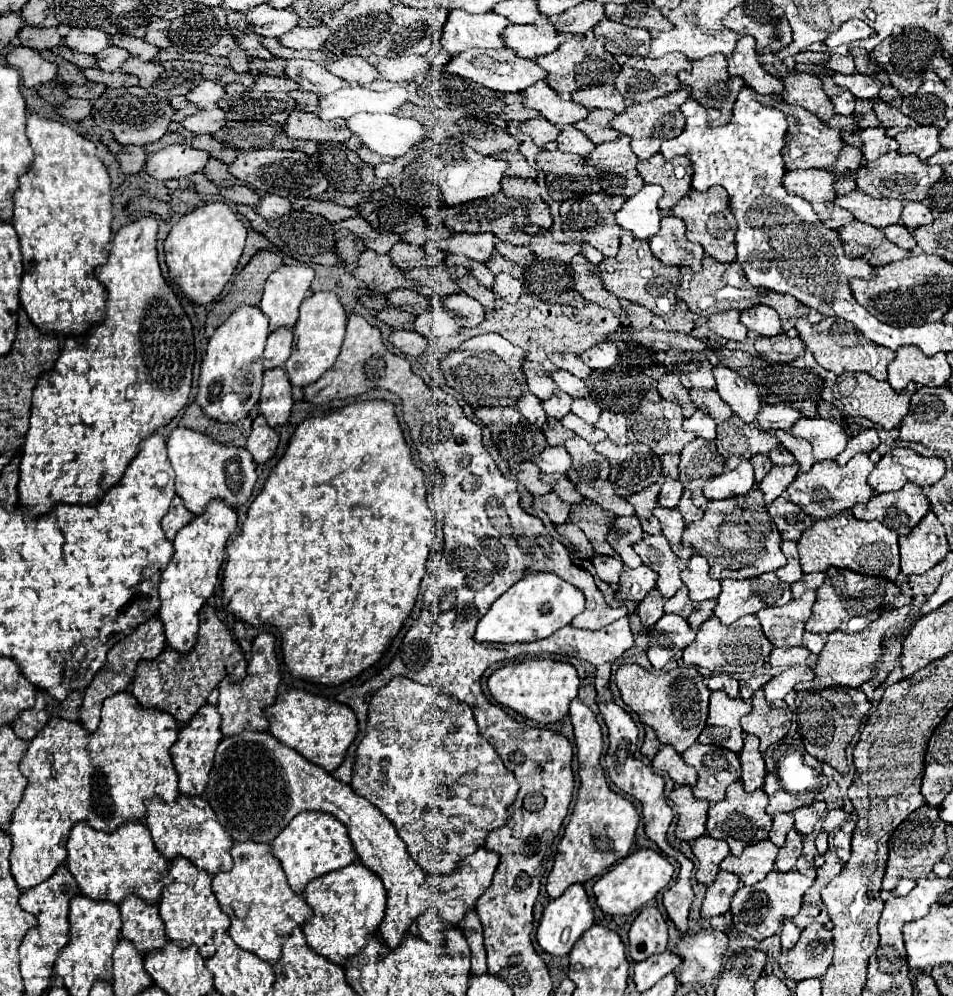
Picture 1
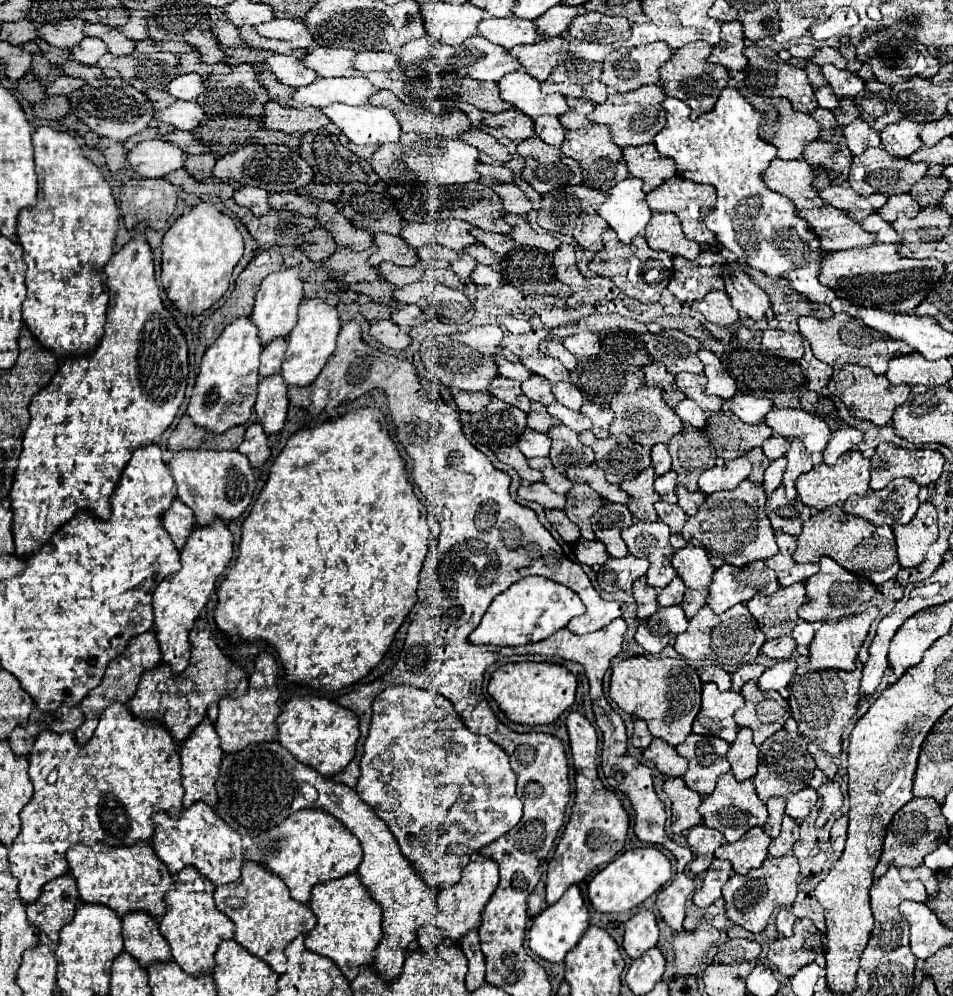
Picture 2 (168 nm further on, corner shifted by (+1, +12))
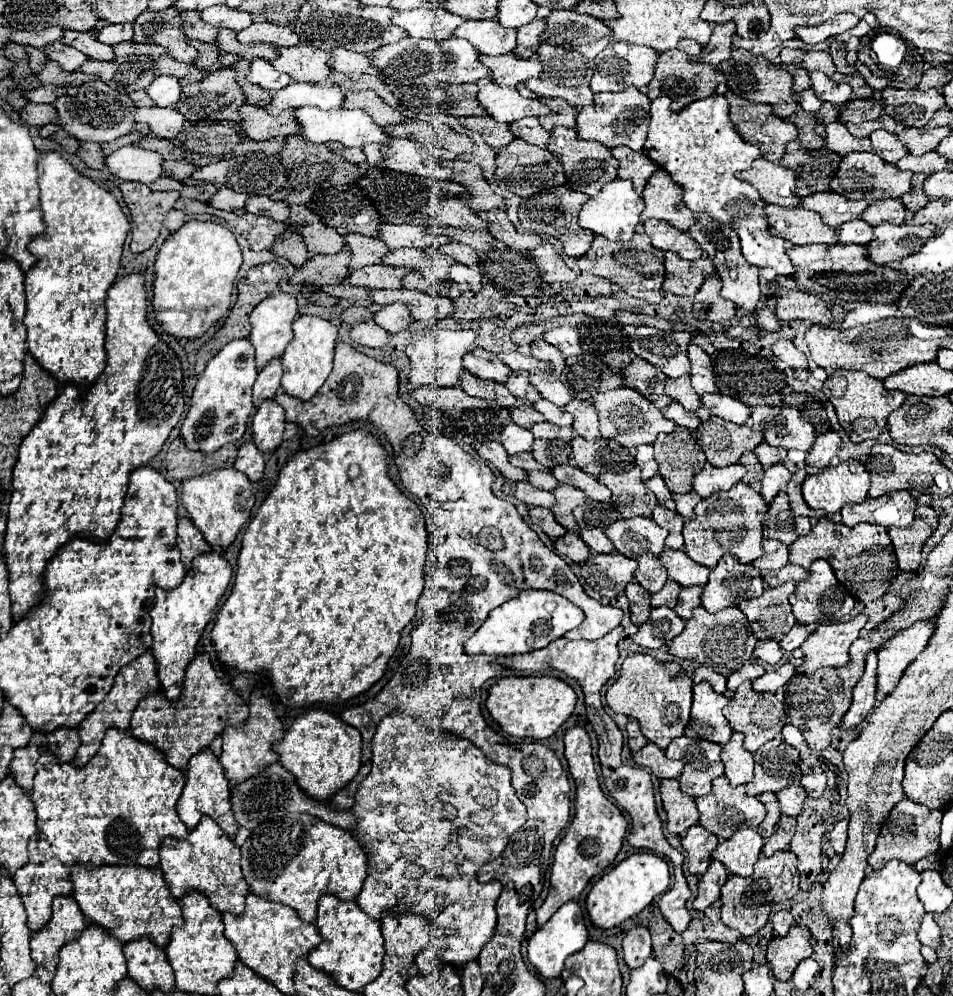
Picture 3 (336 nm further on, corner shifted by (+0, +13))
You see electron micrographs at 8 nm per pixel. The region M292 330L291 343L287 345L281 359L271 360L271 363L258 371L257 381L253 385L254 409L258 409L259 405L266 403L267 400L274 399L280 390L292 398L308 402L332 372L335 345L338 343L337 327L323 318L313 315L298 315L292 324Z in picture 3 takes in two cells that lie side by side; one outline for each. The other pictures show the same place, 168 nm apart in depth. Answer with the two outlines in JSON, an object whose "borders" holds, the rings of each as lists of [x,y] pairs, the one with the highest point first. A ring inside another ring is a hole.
{"borders":[[[[298,315],[292,324],[293,336],[281,356],[283,374],[280,389],[302,402],[308,402],[319,391],[332,372],[338,329],[328,320],[313,315]]],[[[280,358],[271,360],[271,363],[260,371],[258,378],[253,385],[253,405],[258,409],[259,405],[266,403],[267,400],[274,399],[280,391],[280,383],[283,374],[283,367]]]]}

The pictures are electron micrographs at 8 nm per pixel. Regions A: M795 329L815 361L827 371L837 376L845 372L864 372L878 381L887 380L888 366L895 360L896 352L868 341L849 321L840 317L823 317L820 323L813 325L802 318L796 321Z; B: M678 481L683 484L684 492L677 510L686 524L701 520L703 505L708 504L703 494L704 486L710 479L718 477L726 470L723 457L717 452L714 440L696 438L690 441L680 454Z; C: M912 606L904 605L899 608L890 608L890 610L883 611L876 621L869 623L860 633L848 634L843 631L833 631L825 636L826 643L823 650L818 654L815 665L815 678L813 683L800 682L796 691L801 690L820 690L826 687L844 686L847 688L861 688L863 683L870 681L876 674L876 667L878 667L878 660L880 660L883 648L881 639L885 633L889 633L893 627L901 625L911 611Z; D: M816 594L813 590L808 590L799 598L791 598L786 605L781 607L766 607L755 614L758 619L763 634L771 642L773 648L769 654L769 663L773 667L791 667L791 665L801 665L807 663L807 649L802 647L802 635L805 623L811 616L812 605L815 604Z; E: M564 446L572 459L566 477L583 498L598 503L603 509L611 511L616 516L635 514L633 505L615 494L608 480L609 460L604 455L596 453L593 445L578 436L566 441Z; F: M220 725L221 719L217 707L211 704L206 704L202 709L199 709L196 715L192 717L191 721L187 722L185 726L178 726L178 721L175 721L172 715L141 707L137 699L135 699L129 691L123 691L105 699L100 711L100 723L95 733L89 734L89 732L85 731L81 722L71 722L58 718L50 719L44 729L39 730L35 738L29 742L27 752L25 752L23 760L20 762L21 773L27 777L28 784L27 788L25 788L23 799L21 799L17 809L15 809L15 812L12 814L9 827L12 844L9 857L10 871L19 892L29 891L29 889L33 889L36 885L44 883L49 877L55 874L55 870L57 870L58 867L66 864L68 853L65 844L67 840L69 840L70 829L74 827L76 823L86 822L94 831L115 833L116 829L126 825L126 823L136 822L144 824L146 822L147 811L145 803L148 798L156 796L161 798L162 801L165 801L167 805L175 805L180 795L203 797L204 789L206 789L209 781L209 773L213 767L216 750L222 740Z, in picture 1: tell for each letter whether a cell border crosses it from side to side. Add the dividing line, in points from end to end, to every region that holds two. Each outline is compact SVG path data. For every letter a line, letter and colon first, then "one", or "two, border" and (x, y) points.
A: one
B: two, border (684, 490), (687, 489), (691, 493), (691, 501), (700, 508)
C: one
D: two, border (801, 646), (778, 646), (774, 648)
E: two, border (607, 480), (598, 478), (578, 482), (574, 485)
F: two, border (180, 726), (169, 749), (172, 764), (177, 773), (177, 790), (180, 794)

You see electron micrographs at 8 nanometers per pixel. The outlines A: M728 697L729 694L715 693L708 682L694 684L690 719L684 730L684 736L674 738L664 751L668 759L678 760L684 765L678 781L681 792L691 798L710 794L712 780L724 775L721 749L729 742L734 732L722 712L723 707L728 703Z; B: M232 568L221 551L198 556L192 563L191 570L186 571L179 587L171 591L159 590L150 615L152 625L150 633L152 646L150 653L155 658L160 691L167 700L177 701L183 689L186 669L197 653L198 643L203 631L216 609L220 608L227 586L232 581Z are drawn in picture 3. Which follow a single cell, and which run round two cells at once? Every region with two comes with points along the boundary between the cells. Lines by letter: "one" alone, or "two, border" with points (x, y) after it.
A: two, border (684, 735), (687, 737), (701, 737), (714, 741), (721, 746)
B: one

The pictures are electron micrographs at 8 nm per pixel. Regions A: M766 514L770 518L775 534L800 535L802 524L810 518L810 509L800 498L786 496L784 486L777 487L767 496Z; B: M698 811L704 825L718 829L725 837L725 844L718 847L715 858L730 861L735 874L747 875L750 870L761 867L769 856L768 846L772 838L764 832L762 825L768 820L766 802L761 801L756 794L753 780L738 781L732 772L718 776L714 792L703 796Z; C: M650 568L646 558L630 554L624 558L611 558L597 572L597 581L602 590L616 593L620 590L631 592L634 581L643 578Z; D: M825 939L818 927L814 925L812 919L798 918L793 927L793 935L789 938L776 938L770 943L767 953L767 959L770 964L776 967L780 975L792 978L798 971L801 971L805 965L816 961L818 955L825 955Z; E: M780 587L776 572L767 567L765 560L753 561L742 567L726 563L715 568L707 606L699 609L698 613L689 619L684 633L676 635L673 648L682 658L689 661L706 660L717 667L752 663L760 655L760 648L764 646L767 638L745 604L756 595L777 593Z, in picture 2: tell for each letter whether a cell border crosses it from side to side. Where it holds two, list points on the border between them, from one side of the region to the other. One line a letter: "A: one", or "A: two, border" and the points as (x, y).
A: one
B: two, border (761, 827), (754, 826), (733, 842), (725, 842)
C: one
D: one
E: two, border (744, 604), (733, 604), (719, 614), (707, 606)

